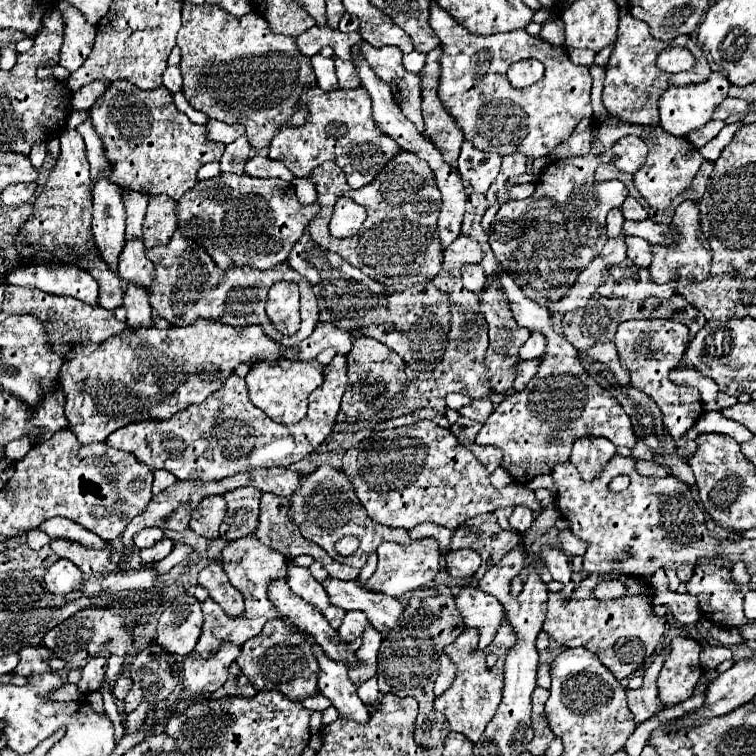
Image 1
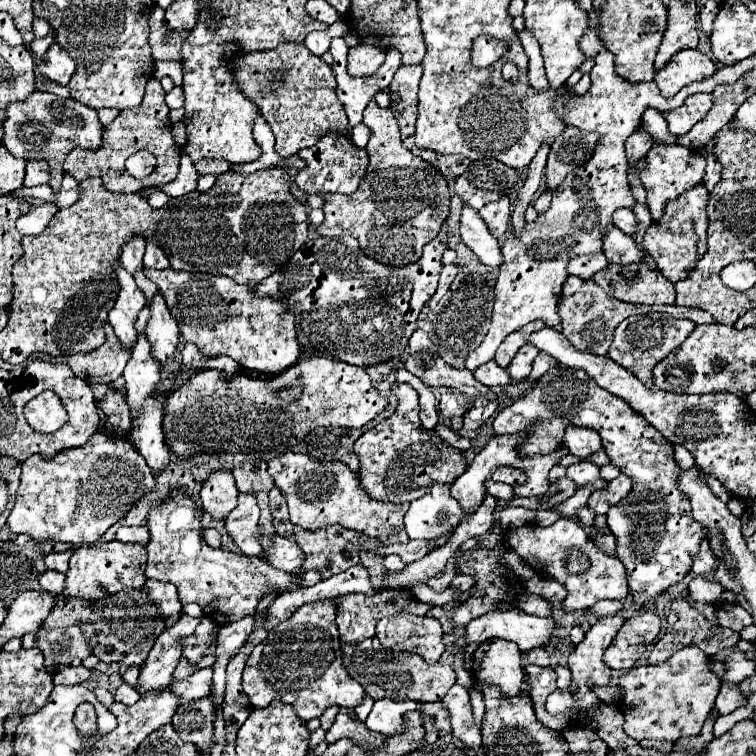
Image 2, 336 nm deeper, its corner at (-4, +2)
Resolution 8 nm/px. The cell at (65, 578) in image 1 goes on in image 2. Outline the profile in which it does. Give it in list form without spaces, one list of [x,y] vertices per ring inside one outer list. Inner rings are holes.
[[[65,550],[65,552],[51,552],[45,556],[45,564],[49,570],[57,570],[57,572],[67,572],[67,562],[71,558],[73,550]]]

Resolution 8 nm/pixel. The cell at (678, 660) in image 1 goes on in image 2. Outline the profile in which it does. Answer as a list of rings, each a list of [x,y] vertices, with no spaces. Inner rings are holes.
[[[695,646],[681,648],[665,662],[631,668],[619,678],[617,686],[621,690],[619,708],[625,716],[623,730],[637,742],[643,738],[675,742],[683,736],[699,734],[721,690],[717,674],[709,668],[707,654]]]

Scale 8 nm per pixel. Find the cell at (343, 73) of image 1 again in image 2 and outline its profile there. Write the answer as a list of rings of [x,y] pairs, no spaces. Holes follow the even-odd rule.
[[[371,100],[365,108],[363,124],[371,130],[367,152],[369,152],[369,166],[367,172],[357,188],[357,192],[345,196],[345,194],[325,194],[325,220],[317,228],[321,236],[341,236],[341,234],[353,234],[353,238],[359,240],[361,250],[375,258],[377,262],[389,264],[389,266],[405,266],[411,262],[417,262],[421,258],[421,250],[427,242],[431,242],[439,230],[445,218],[449,216],[449,188],[445,178],[431,166],[425,164],[425,160],[413,156],[401,142],[399,126],[391,110],[379,108],[375,100]]]

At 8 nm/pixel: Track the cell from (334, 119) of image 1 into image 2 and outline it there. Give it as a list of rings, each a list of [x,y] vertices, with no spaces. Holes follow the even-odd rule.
[[[329,132],[325,134],[313,148],[305,148],[299,152],[299,156],[305,160],[305,168],[297,172],[295,184],[305,192],[305,194],[329,194],[329,192],[339,192],[339,194],[351,194],[357,190],[367,164],[369,156],[365,150],[359,150],[357,146],[351,144],[349,136]]]

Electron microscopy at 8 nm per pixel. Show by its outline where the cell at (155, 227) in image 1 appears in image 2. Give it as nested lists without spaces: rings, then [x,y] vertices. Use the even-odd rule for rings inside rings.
[[[147,242],[147,250],[145,250],[145,258],[143,260],[145,260],[145,268],[157,268],[157,270],[167,270],[169,268],[167,256],[153,242]]]

